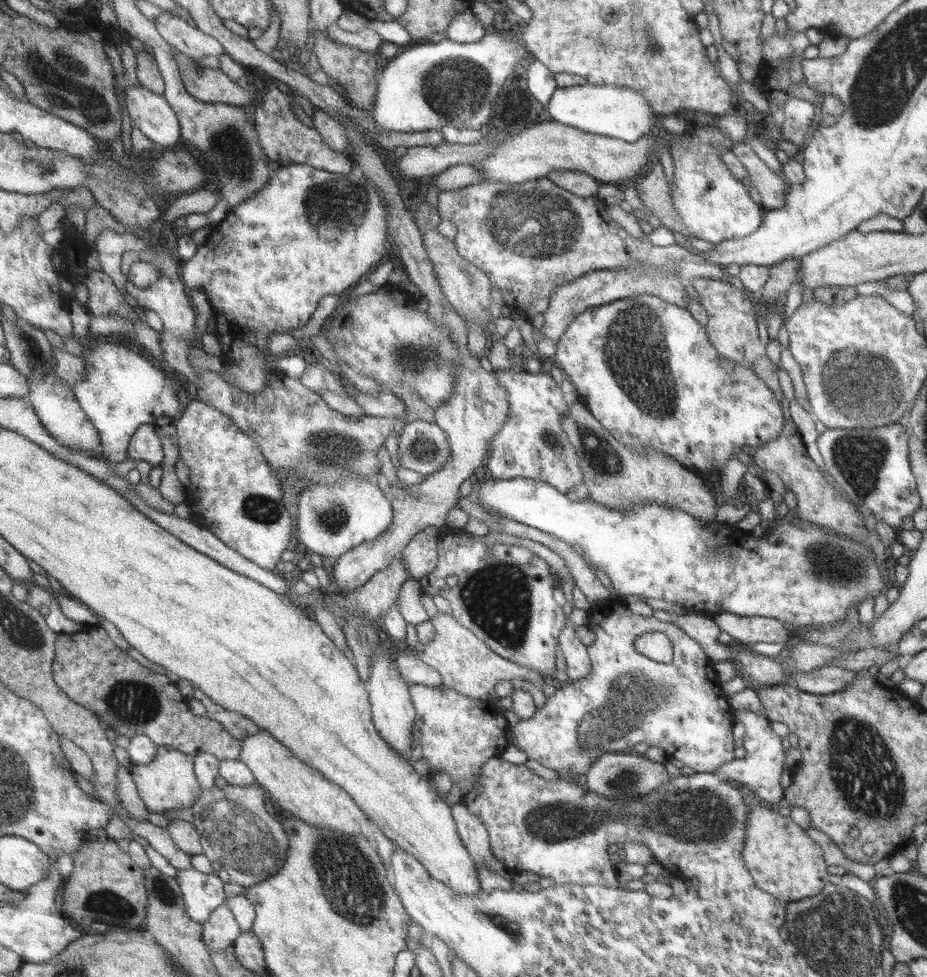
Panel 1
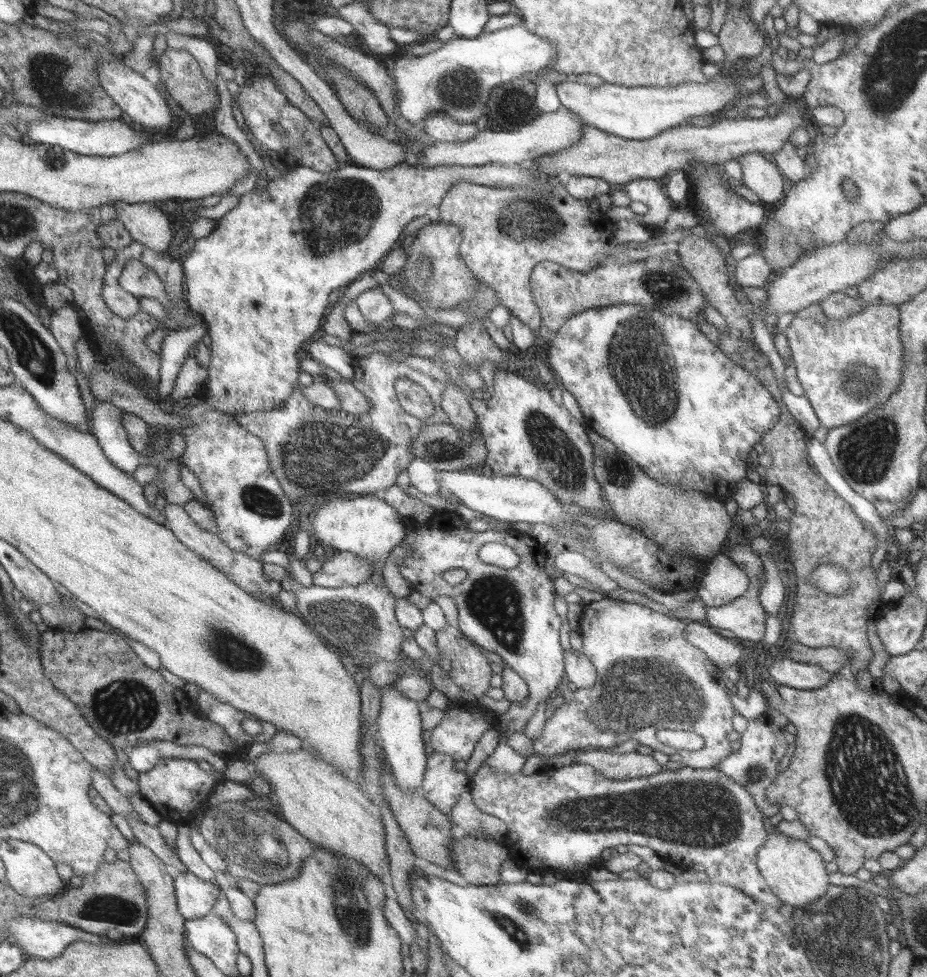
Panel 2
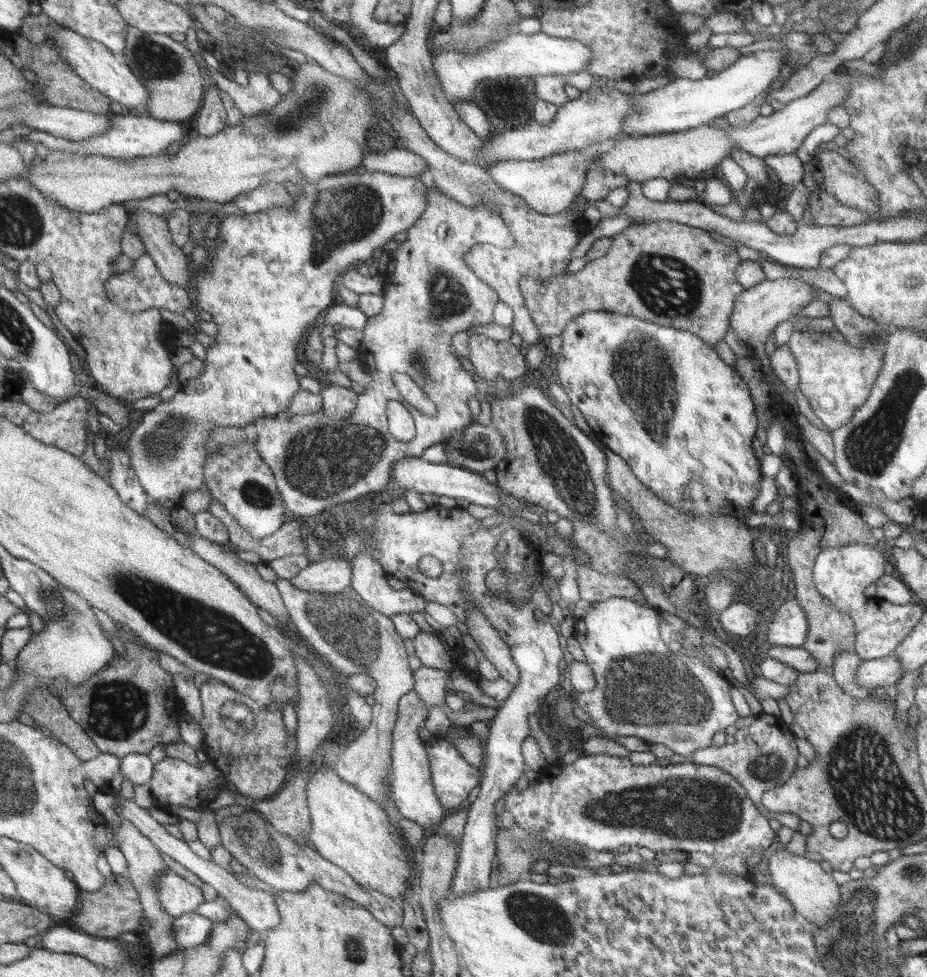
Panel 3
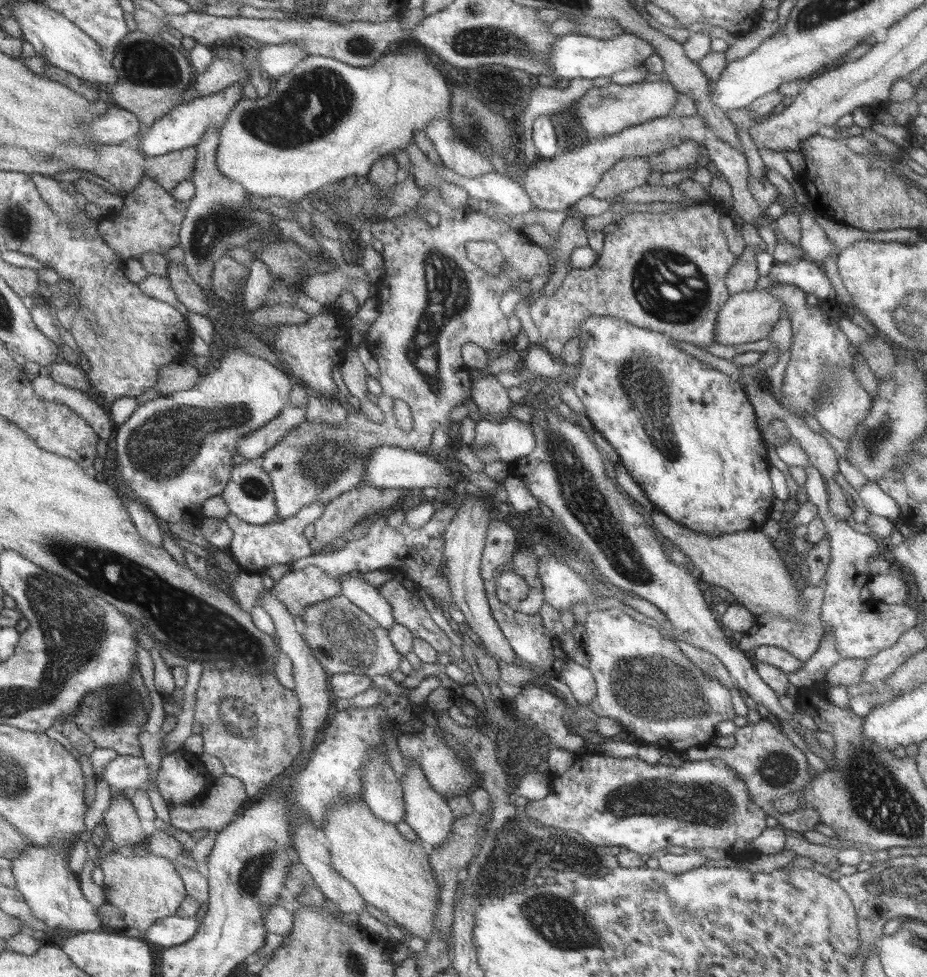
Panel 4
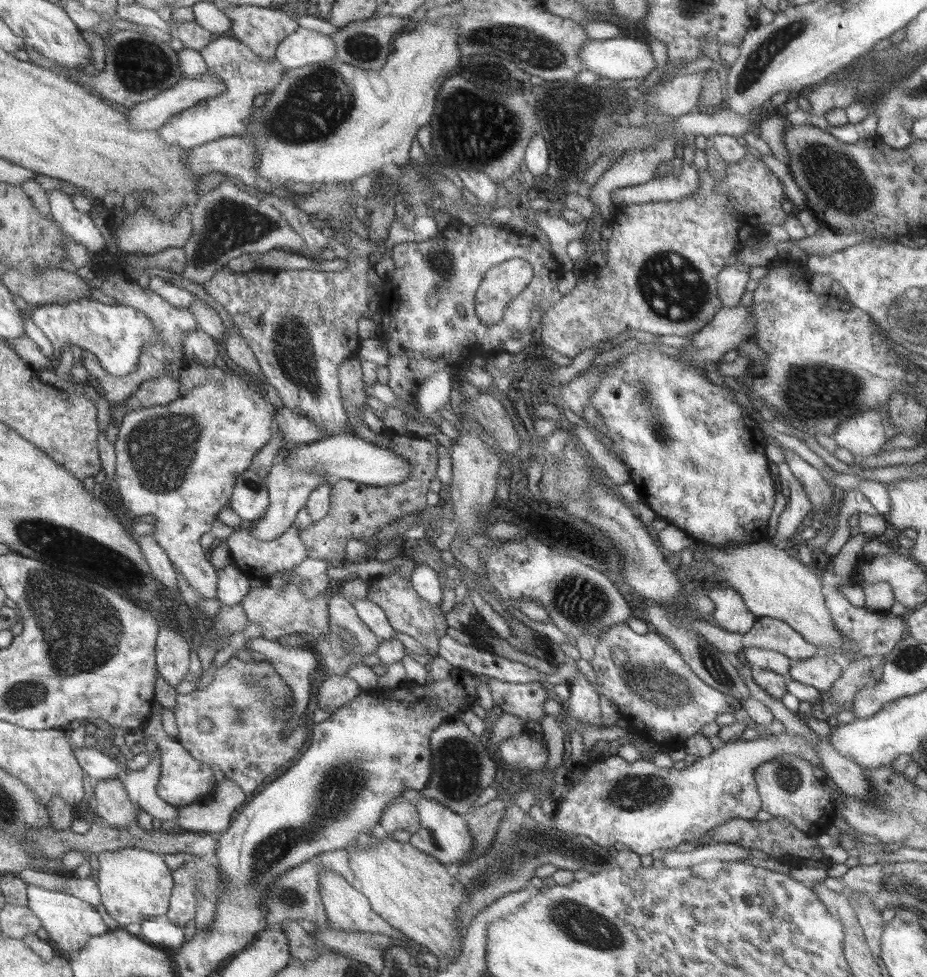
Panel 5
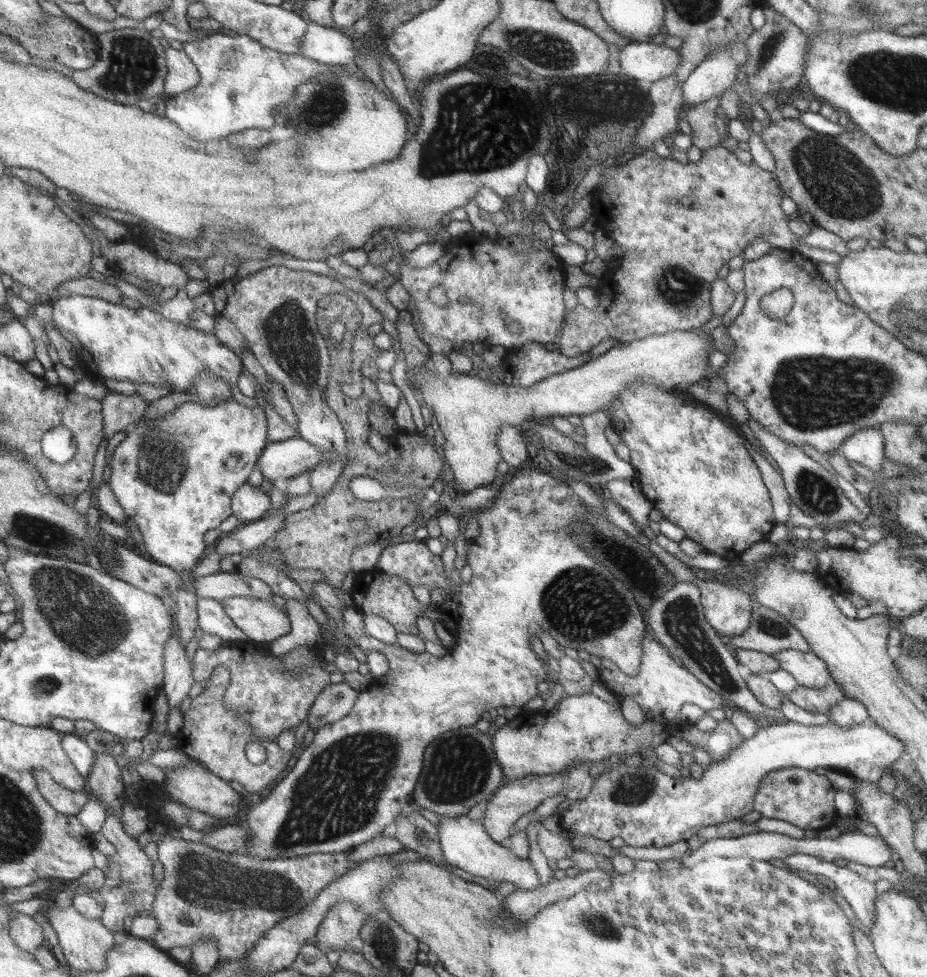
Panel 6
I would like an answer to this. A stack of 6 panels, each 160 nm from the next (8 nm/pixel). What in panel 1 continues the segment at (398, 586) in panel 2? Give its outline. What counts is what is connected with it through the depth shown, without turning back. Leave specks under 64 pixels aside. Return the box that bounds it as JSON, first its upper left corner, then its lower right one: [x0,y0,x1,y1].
[400,526,439,581]

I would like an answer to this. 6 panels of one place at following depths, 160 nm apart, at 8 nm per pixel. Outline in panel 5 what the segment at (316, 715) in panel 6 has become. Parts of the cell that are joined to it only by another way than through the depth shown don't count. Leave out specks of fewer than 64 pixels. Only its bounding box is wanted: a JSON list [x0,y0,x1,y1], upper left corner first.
[316,675,364,712]

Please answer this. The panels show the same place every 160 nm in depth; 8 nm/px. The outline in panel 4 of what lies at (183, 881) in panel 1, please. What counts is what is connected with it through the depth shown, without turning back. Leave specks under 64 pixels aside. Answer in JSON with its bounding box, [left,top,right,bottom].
[100,852,188,934]

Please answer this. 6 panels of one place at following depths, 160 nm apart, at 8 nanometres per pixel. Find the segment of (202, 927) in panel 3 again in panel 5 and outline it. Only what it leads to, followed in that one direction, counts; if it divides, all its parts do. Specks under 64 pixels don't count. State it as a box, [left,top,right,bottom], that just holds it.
[140,915,185,948]

